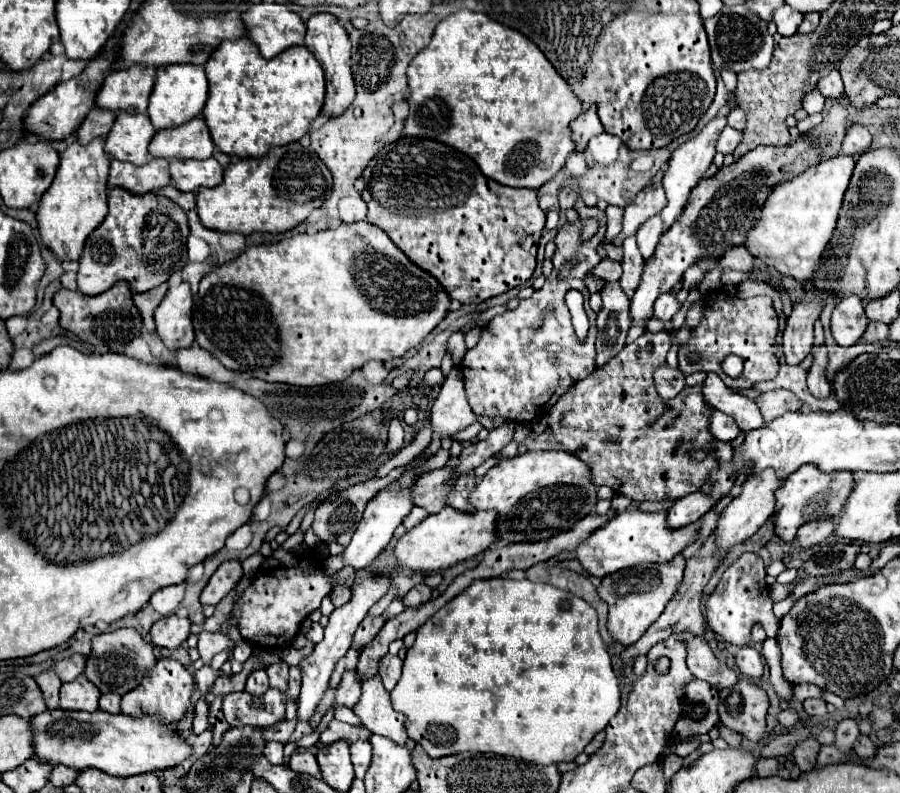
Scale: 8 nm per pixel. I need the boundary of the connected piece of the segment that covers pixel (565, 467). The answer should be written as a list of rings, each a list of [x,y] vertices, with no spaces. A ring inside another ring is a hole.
[[[551,449],[551,451],[527,451],[525,455],[517,455],[509,461],[501,461],[491,467],[485,477],[475,485],[469,495],[469,503],[475,511],[495,511],[495,535],[503,543],[533,543],[551,539],[563,531],[569,531],[577,521],[595,511],[597,505],[597,489],[589,479],[589,469],[583,461],[579,461],[569,451]]]

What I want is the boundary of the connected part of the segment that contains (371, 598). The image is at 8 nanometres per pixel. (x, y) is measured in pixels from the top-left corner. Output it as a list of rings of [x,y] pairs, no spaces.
[[[377,575],[377,577],[365,579],[365,581],[353,591],[351,601],[347,601],[345,605],[341,605],[339,609],[335,609],[335,611],[331,613],[329,623],[327,623],[327,627],[325,627],[325,639],[323,639],[321,643],[317,643],[315,649],[313,649],[313,653],[299,663],[301,673],[303,673],[303,685],[301,685],[301,695],[299,695],[299,703],[297,703],[297,705],[299,705],[299,709],[297,709],[297,719],[299,719],[299,723],[309,723],[309,719],[311,719],[311,715],[315,713],[315,709],[317,709],[323,693],[325,693],[327,687],[329,687],[329,679],[331,679],[331,673],[333,673],[337,661],[349,651],[353,633],[357,631],[359,623],[365,619],[369,607],[371,607],[373,603],[377,603],[377,601],[387,593],[387,589],[389,589],[387,585],[389,585],[389,583],[387,583],[387,577],[385,577],[385,575]]]

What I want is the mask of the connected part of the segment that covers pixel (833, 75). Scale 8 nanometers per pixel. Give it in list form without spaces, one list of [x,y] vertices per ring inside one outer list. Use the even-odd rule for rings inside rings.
[[[831,71],[829,75],[825,75],[823,79],[819,79],[817,89],[823,93],[823,97],[843,97],[843,81],[839,71]]]

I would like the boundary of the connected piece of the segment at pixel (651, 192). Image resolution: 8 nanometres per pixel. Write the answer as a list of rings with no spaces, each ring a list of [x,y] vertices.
[[[651,183],[647,185],[631,205],[625,207],[625,215],[623,215],[623,229],[621,233],[613,239],[615,247],[621,247],[621,243],[635,235],[637,229],[649,221],[653,215],[657,215],[661,211],[661,207],[667,205],[667,198],[662,185],[659,183]]]

